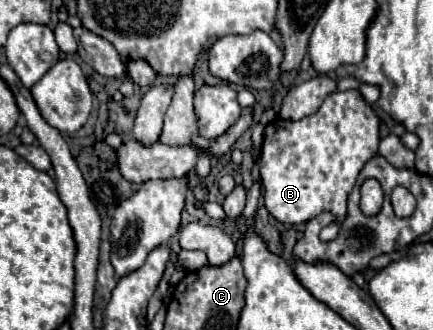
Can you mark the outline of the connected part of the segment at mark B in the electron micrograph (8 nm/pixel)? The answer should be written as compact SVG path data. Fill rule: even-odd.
M357 90L329 94L319 112L303 120L269 122L259 164L265 208L281 224L301 224L325 210L333 212L337 222L324 227L319 238L322 242L334 240L347 214L347 196L357 174L377 154L377 146L379 118Z

